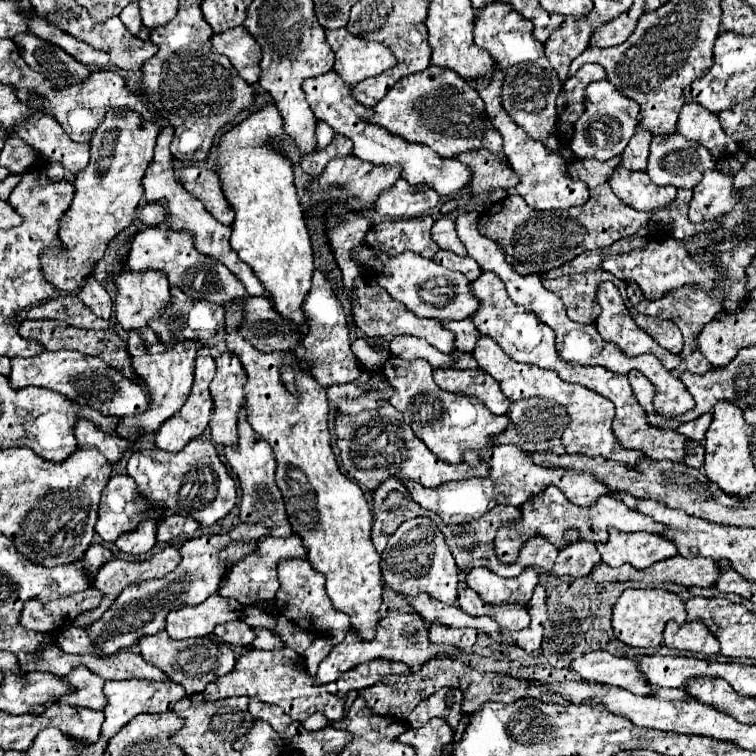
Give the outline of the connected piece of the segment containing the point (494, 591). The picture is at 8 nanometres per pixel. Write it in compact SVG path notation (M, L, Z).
M472 568L466 584L488 604L522 604L526 606L538 584L538 574L526 568L518 578L500 578L488 568Z

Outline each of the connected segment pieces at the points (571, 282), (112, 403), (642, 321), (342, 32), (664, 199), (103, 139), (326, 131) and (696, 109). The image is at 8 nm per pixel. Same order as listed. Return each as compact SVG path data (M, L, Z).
M596 270L594 274L576 274L576 276L562 276L556 280L544 278L544 288L558 294L568 310L568 318L574 322L596 322L600 316L600 306L596 302L596 290L602 282L610 280L616 288L622 288L610 272Z
M58 350L58 352L40 352L40 356L32 358L12 358L12 378L10 378L12 388L20 390L26 386L40 386L54 390L68 400L76 400L76 404L84 404L92 410L98 410L104 416L134 416L140 414L148 408L148 396L146 390L116 372L112 366L104 364L100 358L84 356L80 352L70 352L70 350Z
M636 314L632 316L636 320L636 324L648 334L652 336L662 348L666 348L668 352L672 354L680 354L682 352L682 334L678 330L676 324L672 324L670 320L662 320L662 318L650 318L650 316L644 316L644 314Z
M346 28L328 32L328 44L336 54L334 70L346 84L358 84L370 76L378 76L392 68L398 60L392 50L380 42L352 36Z
M622 166L614 170L614 176L610 178L610 186L624 204L642 212L668 208L672 200L676 200L674 186L656 186L652 184L646 172L630 172L624 170Z
M108 110L104 122L96 128L94 138L90 142L90 164L76 176L74 182L74 200L68 208L68 212L60 220L60 246L56 248L46 248L40 256L42 260L42 272L50 280L50 284L62 292L78 292L84 284L84 280L92 274L94 266L98 260L104 258L108 244L112 238L116 238L122 230L126 230L136 218L138 218L138 204L142 200L144 188L142 188L142 178L152 162L154 156L154 146L156 138L160 134L160 128L152 122L144 122L136 112L132 110Z
M318 122L318 128L316 128L316 150L324 150L334 138L334 132L324 124L324 122Z
M694 102L684 104L676 132L686 136L688 140L696 140L706 146L716 160L724 156L734 156L738 150L738 144L722 130L718 116Z

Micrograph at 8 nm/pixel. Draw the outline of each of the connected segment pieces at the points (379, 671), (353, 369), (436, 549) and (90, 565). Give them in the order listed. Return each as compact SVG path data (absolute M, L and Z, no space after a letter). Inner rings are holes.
M372 660L368 664L360 664L358 668L352 668L338 680L338 686L342 688L340 694L346 696L348 692L360 692L368 686L380 684L384 676L388 674L404 674L410 676L410 668L406 664L398 662L384 662L384 660Z
M316 270L312 278L312 290L304 300L304 314L308 316L308 332L302 340L302 346L306 348L304 356L310 360L314 366L310 374L316 378L316 382L324 388L330 388L332 384L344 384L352 382L362 374L362 364L352 356L350 344L348 344L348 324L346 324L346 314L334 296L334 290L326 276Z
M424 516L404 522L392 534L386 550L382 552L382 578L390 590L402 596L428 594L444 604L456 602L458 568L454 556L450 554L440 528L430 518Z
M90 546L90 548L86 550L86 554L84 554L82 560L84 560L84 564L86 564L88 576L94 578L94 574L98 572L98 568L100 568L104 562L112 560L112 552L110 552L108 548L104 548L104 546Z

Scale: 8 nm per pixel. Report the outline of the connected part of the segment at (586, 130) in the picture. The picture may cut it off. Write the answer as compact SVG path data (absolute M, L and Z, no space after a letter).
M608 80L590 82L590 86L586 88L586 98L584 98L584 114L574 124L574 134L570 140L572 144L568 146L572 146L570 150L574 152L576 158L610 160L622 154L624 148L628 146L628 140L636 132L638 116L640 116L638 104L626 98L624 94L620 94Z

